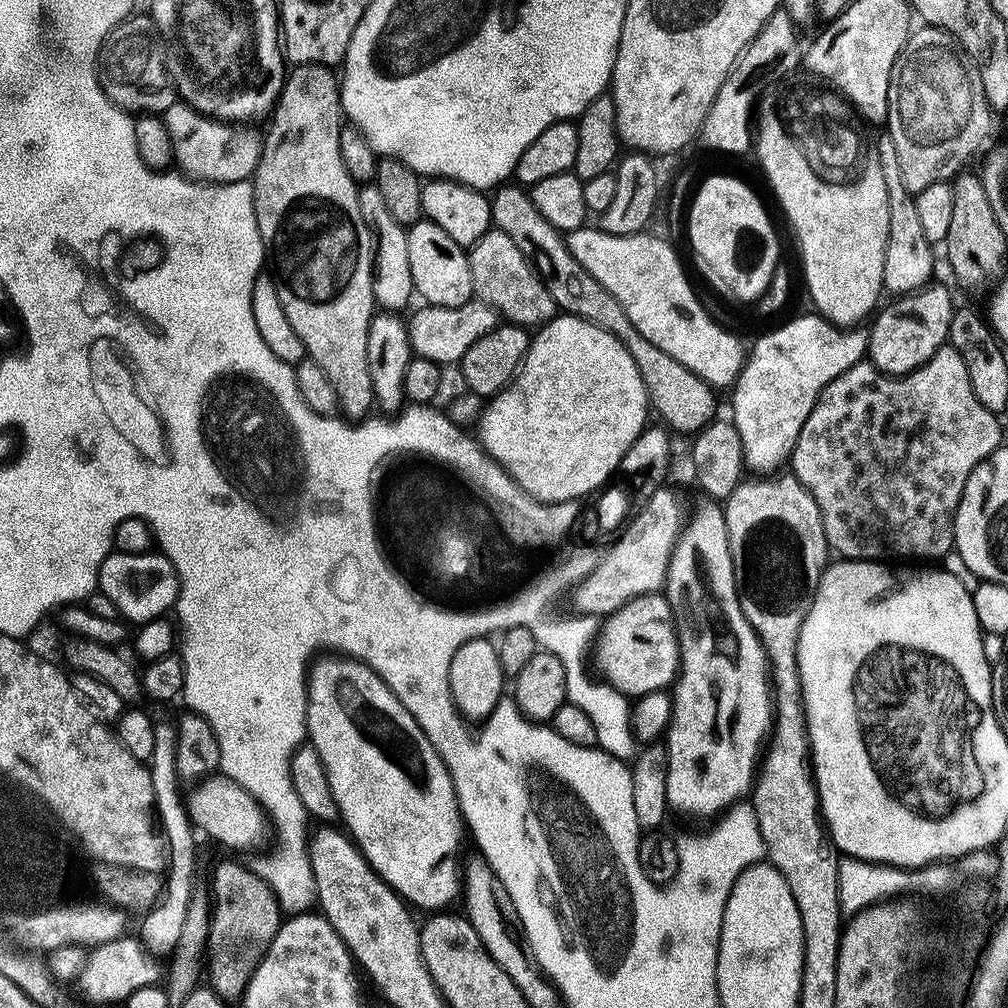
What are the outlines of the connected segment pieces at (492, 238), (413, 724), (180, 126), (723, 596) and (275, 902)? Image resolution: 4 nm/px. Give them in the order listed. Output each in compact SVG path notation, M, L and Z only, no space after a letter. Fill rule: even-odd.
M499 230L487 232L471 248L468 261L472 271L473 293L485 304L496 309L507 323L532 330L547 324L557 315L554 298L540 279L531 259L525 256L522 250L518 250L518 246L514 246L514 242L506 233Z
M328 658L332 660L317 659L311 665L308 677L308 740L311 747L316 749L320 760L324 763L324 769L328 775L328 785L332 791L332 797L336 803L336 811L339 819L344 820L343 827L350 833L351 839L357 848L364 853L365 860L372 866L372 871L379 874L397 896L403 898L413 909L421 908L424 914L440 914L452 903L459 901L462 896L462 855L460 847L466 840L466 825L464 815L460 813L460 799L456 793L456 784L452 781L452 771L440 757L440 751L432 745L430 738L418 726L414 714L402 706L400 699L394 695L391 686L384 681L372 668L359 660L351 658Z
M187 102L170 106L170 110L163 113L162 119L170 130L176 164L181 173L206 184L242 184L255 177L260 157L264 155L264 140L258 133L248 129L251 127L213 120Z
M712 506L716 508L700 508L696 513L691 513L690 519L685 523L683 532L680 533L680 541L676 543L676 548L672 552L672 561L668 567L668 582L666 585L666 595L675 619L678 621L678 635L680 637L680 674L674 685L674 699L672 701L672 727L666 733L666 749L668 751L668 807L673 813L681 812L684 816L697 816L698 819L704 820L707 816L711 818L719 817L721 814L729 811L732 805L741 803L753 791L758 775L758 769L762 764L762 757L766 752L766 745L769 743L770 737L774 731L774 685L770 675L770 665L768 663L768 655L762 646L762 642L758 638L756 631L750 626L750 622L746 618L746 614L742 614L742 606L740 605L740 591L736 589L736 575L734 574L734 558L730 554L730 538L726 530L726 518L724 517L724 509L720 506Z
M234 862L222 863L214 872L210 892L213 896L211 943L256 942L267 946L280 933L284 921L283 905L273 889L253 869Z

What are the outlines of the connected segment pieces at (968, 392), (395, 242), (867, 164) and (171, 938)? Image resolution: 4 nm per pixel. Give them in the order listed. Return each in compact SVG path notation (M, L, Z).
M945 346L925 368L903 378L888 378L883 382L884 396L888 400L864 400L864 364L854 366L843 372L818 398L806 426L802 426L802 434L798 438L796 448L792 452L790 472L806 486L806 490L818 502L818 510L822 514L822 522L826 530L828 547L837 557L844 560L862 560L880 562L884 556L913 556L916 560L943 561L944 557L956 547L956 511L966 490L966 482L970 482L970 474L982 462L986 462L1005 443L1004 428L1000 425L1001 417L997 413L986 410L982 402L978 402L978 394L974 394L974 386L970 386L970 370L966 370L966 362L962 362L962 354L951 346Z
M375 186L360 188L358 206L362 206L362 218L372 229L374 237L374 294L376 303L385 313L400 314L411 300L414 300L416 287L410 274L410 246L408 245L408 228L399 224L382 198L382 190Z
M774 130L768 137L757 135L754 152L760 155L760 164L772 183L772 192L800 239L806 284L815 309L842 330L863 325L860 323L877 311L876 306L885 293L886 246L890 238L890 210L894 206L894 200L888 197L888 180L880 165L880 152L874 150L864 162L852 166L832 166L814 158L814 150L806 146L806 141L790 138L788 130Z
M181 795L177 800L168 800L168 804L164 804L164 812L158 817L159 827L162 829L163 839L166 841L166 887L163 899L160 904L148 915L143 917L139 939L143 940L145 948L157 958L165 958L177 951L180 947L180 939L182 938L182 930L187 921L187 910L191 904L194 885L196 880L196 836L197 829L192 823L192 817L188 815L186 800Z

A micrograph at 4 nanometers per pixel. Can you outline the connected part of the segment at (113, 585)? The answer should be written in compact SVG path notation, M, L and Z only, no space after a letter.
M117 551L109 556L108 561L102 566L99 591L114 598L125 621L143 626L152 620L167 617L168 611L177 607L180 599L180 579L175 566L163 554L135 556Z

